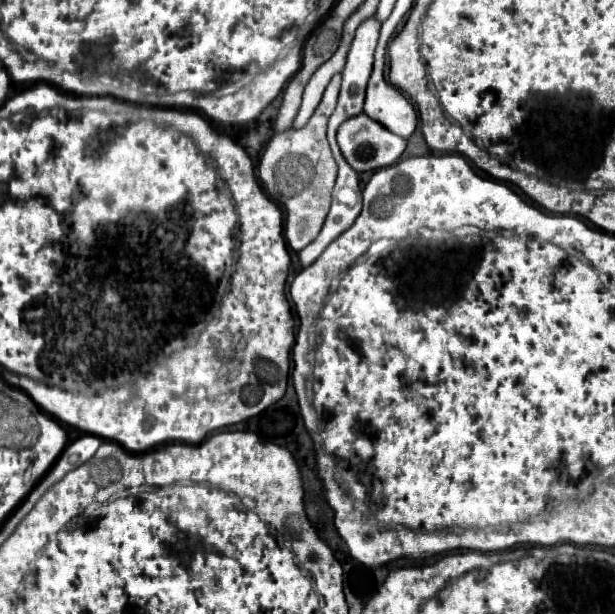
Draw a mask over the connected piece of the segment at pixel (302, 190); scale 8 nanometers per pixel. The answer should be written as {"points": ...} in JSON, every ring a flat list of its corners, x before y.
{"points":[[333,75,331,83,327,85,321,103,317,105,315,113,303,125,301,129,285,129,277,133,259,165,259,181,267,195,285,207,285,237,291,245,291,249,301,251,305,245,309,245,321,231,321,225,329,213,331,203,331,191,337,177,337,165,331,155,329,143,325,139,325,127,335,111,337,95,339,95,341,75]]}

